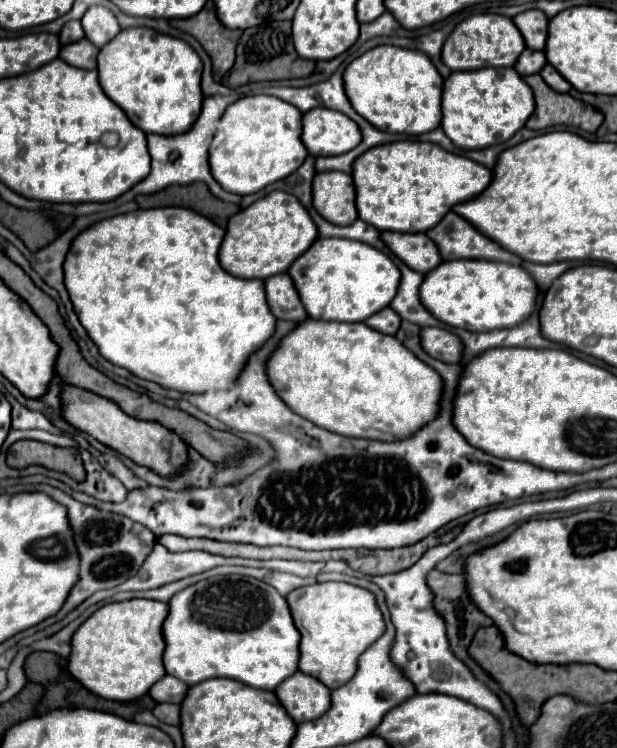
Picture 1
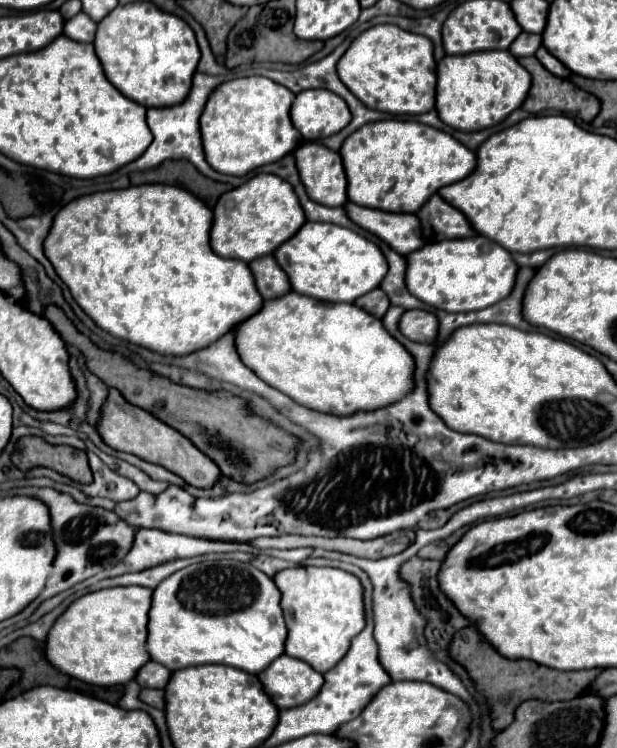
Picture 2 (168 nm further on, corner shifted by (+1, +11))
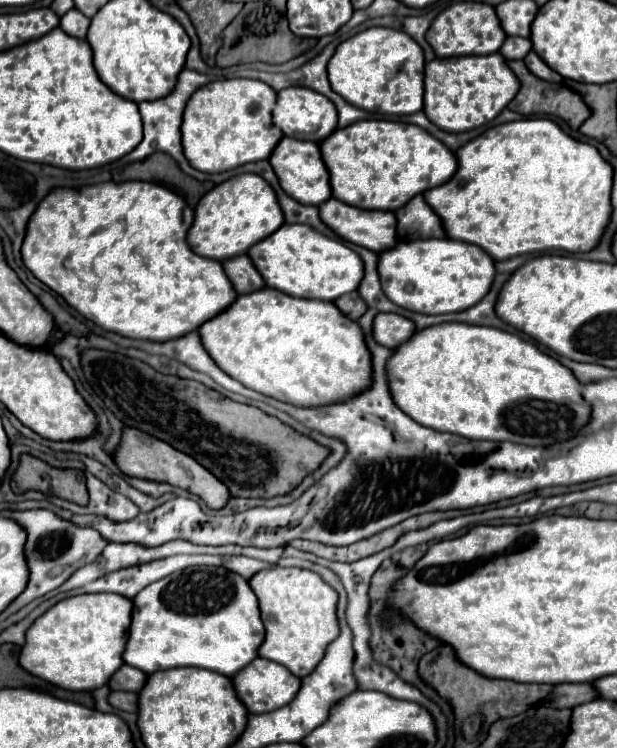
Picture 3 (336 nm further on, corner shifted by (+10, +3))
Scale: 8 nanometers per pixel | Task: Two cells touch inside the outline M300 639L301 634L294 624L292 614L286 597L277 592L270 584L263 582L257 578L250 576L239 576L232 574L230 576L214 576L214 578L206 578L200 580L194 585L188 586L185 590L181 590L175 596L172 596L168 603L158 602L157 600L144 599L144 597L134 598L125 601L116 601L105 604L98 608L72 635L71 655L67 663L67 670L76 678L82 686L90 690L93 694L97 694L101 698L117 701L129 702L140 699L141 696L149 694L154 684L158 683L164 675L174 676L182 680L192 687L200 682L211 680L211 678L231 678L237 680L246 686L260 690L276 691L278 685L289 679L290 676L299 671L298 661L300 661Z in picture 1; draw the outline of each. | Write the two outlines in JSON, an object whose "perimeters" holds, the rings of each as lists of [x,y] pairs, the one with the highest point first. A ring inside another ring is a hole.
{"perimeters":[[[[232,574],[230,576],[214,576],[214,578],[206,578],[200,580],[194,585],[188,586],[185,590],[181,590],[175,596],[172,596],[168,601],[169,612],[166,621],[163,624],[163,638],[166,644],[166,649],[163,652],[163,663],[167,675],[174,676],[182,680],[192,687],[200,682],[211,680],[211,678],[231,678],[237,680],[246,686],[260,690],[276,691],[278,685],[289,679],[290,676],[299,671],[298,661],[300,661],[300,639],[301,634],[294,624],[292,614],[286,597],[277,592],[270,584],[263,582],[257,578],[250,576],[239,576]]],[[[134,598],[116,601],[98,608],[72,635],[71,655],[67,670],[82,686],[101,698],[129,702],[149,694],[154,684],[167,675],[163,663],[163,652],[166,644],[163,638],[163,624],[169,612],[167,603],[157,600]]]]}

